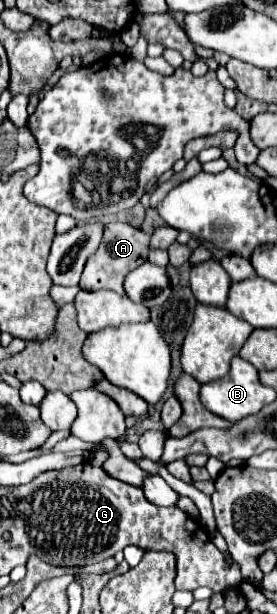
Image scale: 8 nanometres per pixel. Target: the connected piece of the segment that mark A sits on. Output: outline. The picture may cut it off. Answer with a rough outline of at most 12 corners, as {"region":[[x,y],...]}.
{"region":[[107,223],[85,263],[81,289],[123,291],[147,261],[151,235]]}

